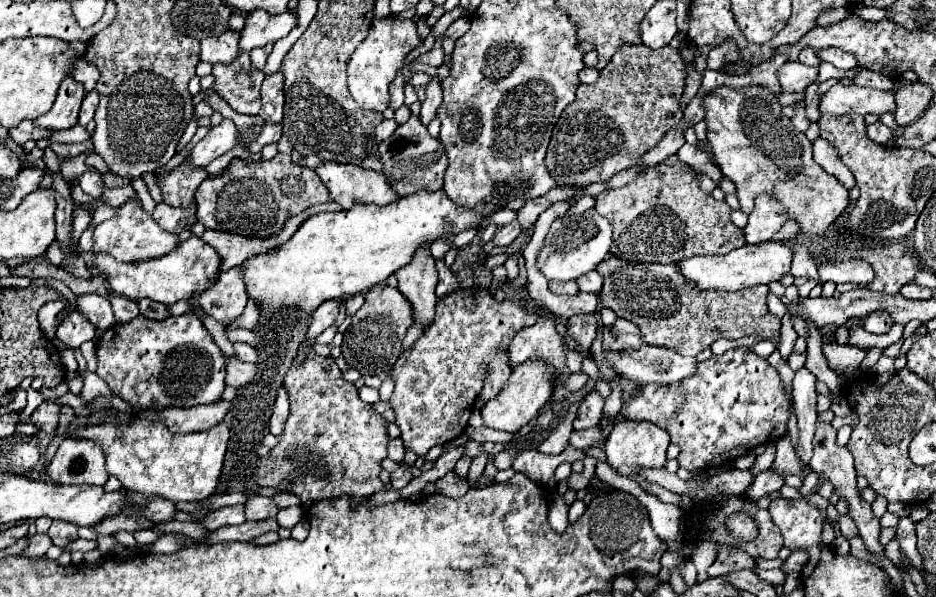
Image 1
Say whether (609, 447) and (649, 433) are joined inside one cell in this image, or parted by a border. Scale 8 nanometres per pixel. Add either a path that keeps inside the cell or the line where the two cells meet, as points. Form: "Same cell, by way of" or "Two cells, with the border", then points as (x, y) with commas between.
Same cell, by way of (629, 440)

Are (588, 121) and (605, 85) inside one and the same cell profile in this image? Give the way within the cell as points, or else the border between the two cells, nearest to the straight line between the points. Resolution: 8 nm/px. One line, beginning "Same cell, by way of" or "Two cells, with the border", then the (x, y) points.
Same cell, by way of (607, 106)

